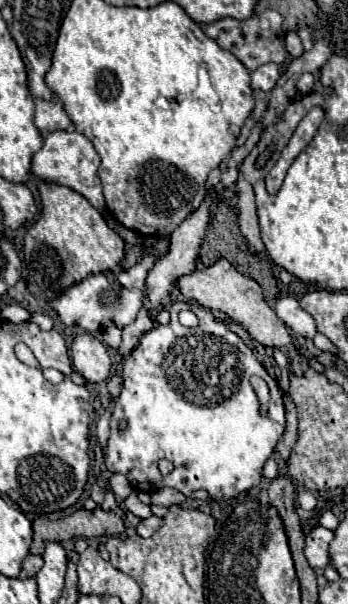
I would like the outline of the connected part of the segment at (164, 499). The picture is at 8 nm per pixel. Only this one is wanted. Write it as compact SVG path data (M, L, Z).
M158 489L152 493L152 503L154 505L164 505L164 507L170 507L170 505L180 505L186 501L186 495L182 495L180 491L176 489Z

